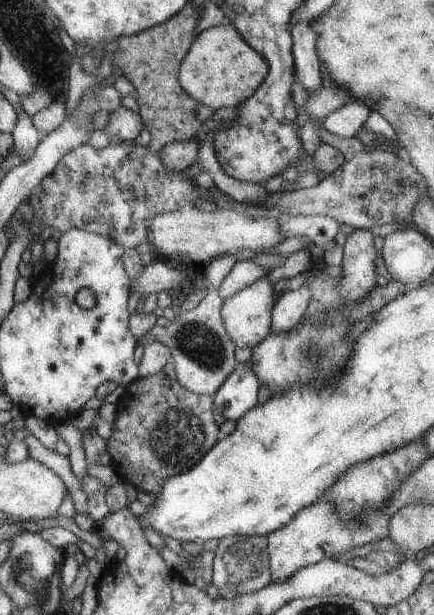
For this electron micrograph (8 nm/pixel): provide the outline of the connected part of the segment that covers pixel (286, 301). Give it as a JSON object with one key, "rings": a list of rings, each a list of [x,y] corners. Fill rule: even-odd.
{"rings":[[[303,284],[294,291],[283,292],[271,311],[271,333],[285,333],[299,325],[311,299],[311,287]]]}

